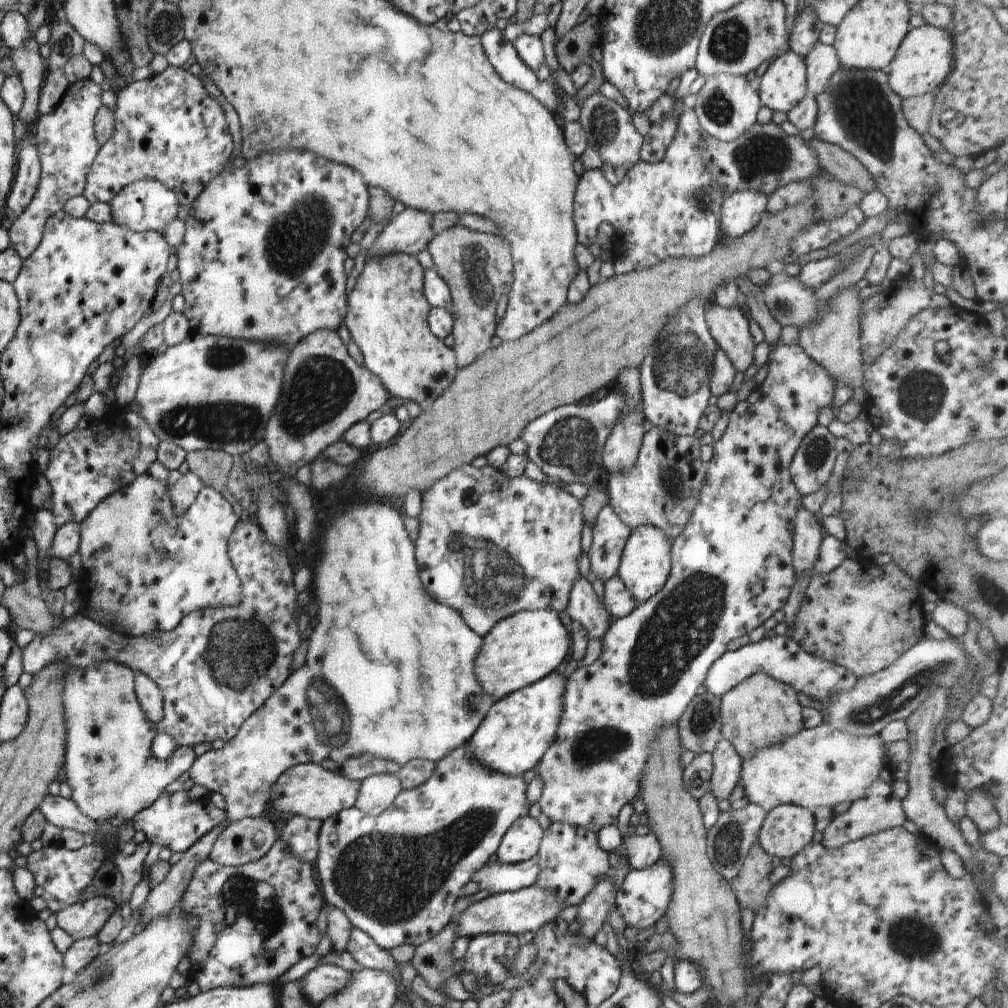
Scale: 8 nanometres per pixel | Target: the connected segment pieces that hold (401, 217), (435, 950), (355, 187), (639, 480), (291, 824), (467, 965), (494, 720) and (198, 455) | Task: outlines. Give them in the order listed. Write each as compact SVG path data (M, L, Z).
M406 207L393 217L368 249L370 258L382 258L394 252L416 257L434 239L433 214Z
M450 922L437 936L432 936L416 947L415 958L411 964L433 990L446 994L442 985L446 980L456 977L453 965L456 960L452 956L452 948L458 936L456 926Z
M276 150L276 152L264 152L262 156L254 160L246 160L242 168L223 170L208 186L203 188L201 196L198 196L190 206L190 216L186 218L186 234L182 244L178 244L178 272L180 272L181 295L186 301L184 316L192 333L203 336L224 336L254 340L254 342L274 342L282 348L293 347L302 340L316 332L316 330L338 330L344 325L344 316L347 310L346 283L347 276L344 261L347 259L347 247L351 244L351 236L358 226L361 226L368 216L369 194L367 185L362 176L354 169L344 164L324 160L322 156L315 156L312 152L298 150Z
M647 426L634 468L616 474L605 473L602 486L607 490L609 505L630 530L650 524L664 532L672 544L682 533L700 500L704 486L706 462L701 459L698 436L678 436L662 428Z
M294 814L282 828L279 836L288 844L292 856L297 860L312 863L319 852L319 834L322 821Z
M494 932L494 934L478 934L471 938L468 950L464 956L464 970L468 974L476 976L476 984L482 981L485 984L498 985L510 977L508 965L514 960L516 952L520 948L518 936L514 934L505 934L504 932Z
M555 671L546 678L495 701L474 736L466 744L470 756L488 770L502 772L506 776L522 776L528 772L555 743L562 716L562 696L566 680L567 678Z
M205 449L190 452L186 461L203 486L213 487L221 492L227 486L227 479L233 466L233 458L223 451Z

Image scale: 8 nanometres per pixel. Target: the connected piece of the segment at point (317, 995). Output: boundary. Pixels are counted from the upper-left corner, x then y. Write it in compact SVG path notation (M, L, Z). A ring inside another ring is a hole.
M320 964L300 980L304 982L306 1000L318 1007L328 996L334 996L336 992L340 992L354 978L352 978L352 972L343 968L332 964Z

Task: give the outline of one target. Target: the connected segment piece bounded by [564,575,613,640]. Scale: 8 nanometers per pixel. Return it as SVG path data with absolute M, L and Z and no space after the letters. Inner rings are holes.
M581 575L570 590L570 602L564 611L586 630L589 640L601 639L613 620L604 602L598 600L592 584Z

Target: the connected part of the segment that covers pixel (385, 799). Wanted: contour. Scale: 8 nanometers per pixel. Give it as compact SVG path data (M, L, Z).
M378 774L361 782L355 808L368 816L379 816L402 792L400 780L394 774Z

